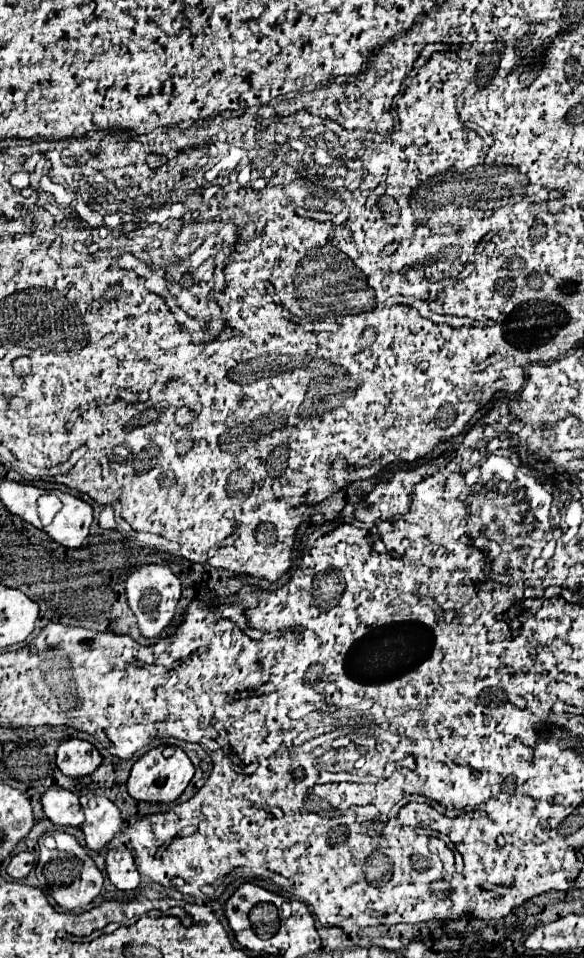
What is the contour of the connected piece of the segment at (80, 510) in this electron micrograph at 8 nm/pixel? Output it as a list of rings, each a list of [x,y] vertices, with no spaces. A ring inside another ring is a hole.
[[[55,491],[55,495],[61,499],[63,509],[55,515],[55,519],[45,527],[45,533],[61,543],[63,547],[81,547],[85,543],[85,537],[89,535],[89,525],[93,521],[93,509],[83,499]]]

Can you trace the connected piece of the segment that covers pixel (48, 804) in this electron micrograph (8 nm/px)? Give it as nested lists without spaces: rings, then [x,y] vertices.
[[[57,785],[49,787],[41,797],[41,805],[49,821],[55,825],[79,827],[83,823],[79,797],[69,789],[63,789]]]

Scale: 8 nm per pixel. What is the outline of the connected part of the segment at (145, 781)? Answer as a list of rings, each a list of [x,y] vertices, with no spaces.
[[[157,747],[133,763],[131,773],[129,773],[129,781],[127,781],[127,789],[129,789],[129,795],[137,801],[171,803],[185,791],[185,787],[189,785],[189,781],[193,777],[193,771],[195,771],[193,763],[179,747],[175,747],[175,753],[171,757],[163,757],[161,747]]]

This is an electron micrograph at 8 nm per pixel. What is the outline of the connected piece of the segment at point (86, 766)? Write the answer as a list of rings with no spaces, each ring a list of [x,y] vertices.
[[[81,739],[61,741],[57,747],[57,767],[69,777],[83,777],[93,773],[101,763],[95,745]]]

